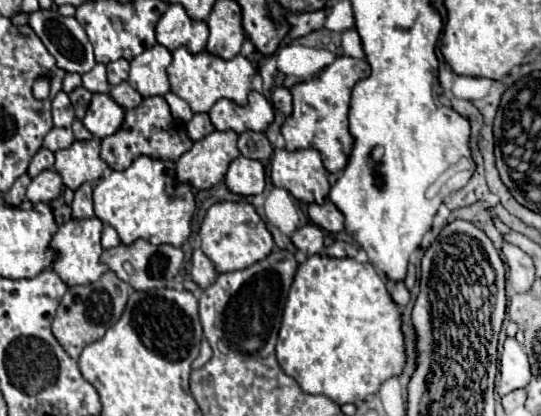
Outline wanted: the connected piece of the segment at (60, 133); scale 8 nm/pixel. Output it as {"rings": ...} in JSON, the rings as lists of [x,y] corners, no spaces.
{"rings":[[[51,128],[43,140],[43,148],[57,152],[61,148],[69,148],[73,144],[73,132],[69,128]]]}

